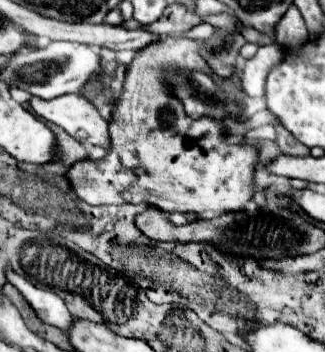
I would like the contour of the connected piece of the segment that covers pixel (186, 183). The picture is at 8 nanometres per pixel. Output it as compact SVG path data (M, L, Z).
M167 37L165 41L153 43L145 51L137 53L123 81L123 95L113 105L113 117L109 121L113 147L103 159L79 161L67 173L67 179L83 201L87 201L89 205L151 205L161 209L163 213L199 213L211 219L227 211L239 211L251 199L257 151L247 145L225 145L225 123L217 125L215 119L189 119L189 115L181 111L181 103L177 103L173 95L165 95L165 87L161 87L161 71L169 67L185 71L205 71L207 75L211 75L203 59L197 55L199 45L201 41Z

